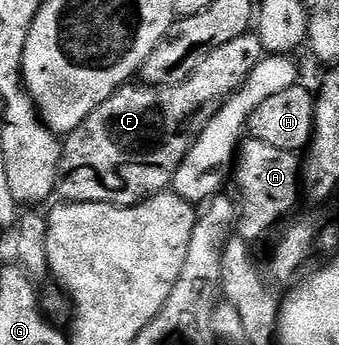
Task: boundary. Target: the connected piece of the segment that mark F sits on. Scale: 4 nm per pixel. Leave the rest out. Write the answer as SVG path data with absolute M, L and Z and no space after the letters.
M250 31L231 39L231 43L223 43L223 47L215 47L215 51L211 51L211 55L207 55L207 59L200 61L193 74L185 81L174 85L146 85L144 83L122 85L106 101L99 103L99 107L95 107L95 111L91 111L91 115L87 115L87 119L83 119L83 123L79 123L79 127L74 133L68 134L64 138L61 146L61 166L59 167L56 196L65 203L78 201L79 203L107 203L108 205L138 205L139 202L154 197L157 193L166 192L172 186L175 171L179 167L179 163L183 163L187 151L193 145L193 140L200 135L203 127L207 127L207 123L211 123L211 119L221 110L221 105L228 100L229 96L241 87L247 79L247 75L251 75L251 71L255 71L255 63L259 63L265 56L267 54L263 43L258 39L256 32Z

